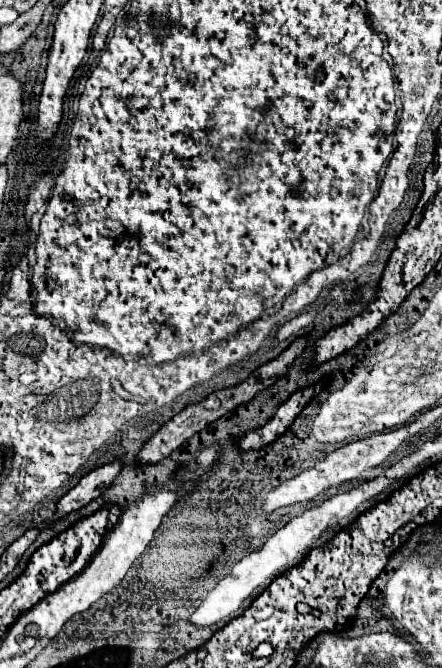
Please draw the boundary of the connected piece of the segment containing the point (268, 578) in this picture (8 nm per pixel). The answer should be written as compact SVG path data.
M388 477L386 481L382 479L372 479L372 481L366 481L350 491L344 491L344 493L336 493L334 497L326 499L322 505L314 507L314 509L308 509L304 511L300 517L294 517L288 525L284 525L282 529L278 529L272 537L268 537L268 541L258 549L258 551L252 551L248 555L244 555L228 575L224 575L218 585L206 595L206 599L200 603L200 607L194 611L194 615L190 617L190 621L194 625L200 625L200 627L206 627L206 625L214 625L218 621L222 621L224 617L232 617L234 611L248 599L252 597L260 587L266 587L268 583L272 583L276 577L284 575L288 569L300 565L312 549L318 549L318 547L324 547L334 535L338 535L342 529L346 529L346 525L350 525L348 521L354 521L354 519L348 519L354 511L360 509L362 503L374 499L378 493L386 491L386 487L398 487L400 485L400 479L394 479L394 477Z

